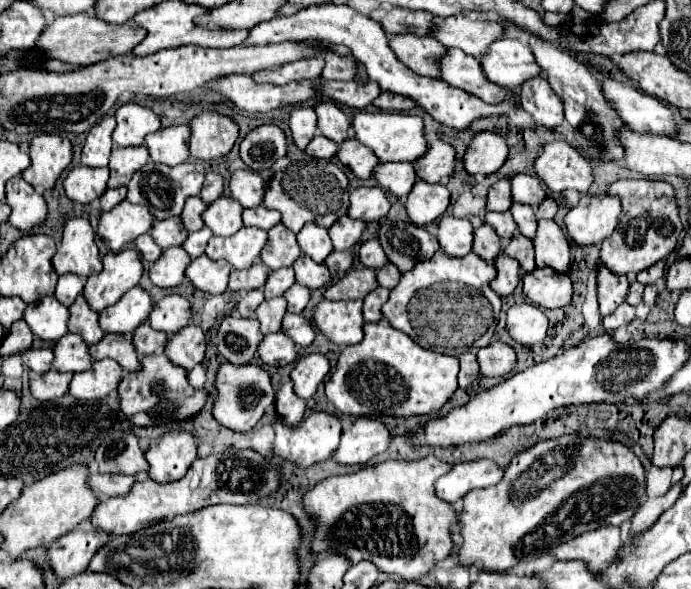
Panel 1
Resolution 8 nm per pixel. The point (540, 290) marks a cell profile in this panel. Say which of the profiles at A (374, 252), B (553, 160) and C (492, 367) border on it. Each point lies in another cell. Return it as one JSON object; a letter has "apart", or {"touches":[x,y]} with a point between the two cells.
{"A":"apart","B":"apart","C":"apart"}

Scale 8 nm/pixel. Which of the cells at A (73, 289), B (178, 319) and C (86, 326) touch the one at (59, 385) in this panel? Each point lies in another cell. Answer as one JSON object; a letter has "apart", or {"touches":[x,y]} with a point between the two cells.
{"A":"apart","B":"apart","C":"apart"}

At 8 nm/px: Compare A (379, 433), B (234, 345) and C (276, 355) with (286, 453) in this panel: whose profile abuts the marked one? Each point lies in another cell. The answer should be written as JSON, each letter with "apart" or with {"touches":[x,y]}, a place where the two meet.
{"A":{"touches":[339,440]},"B":"apart","C":"apart"}

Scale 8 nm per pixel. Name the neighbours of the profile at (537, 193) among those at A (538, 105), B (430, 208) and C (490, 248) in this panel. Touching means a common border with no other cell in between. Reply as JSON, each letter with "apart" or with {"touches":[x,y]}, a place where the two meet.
{"A":"apart","B":"apart","C":"apart"}

